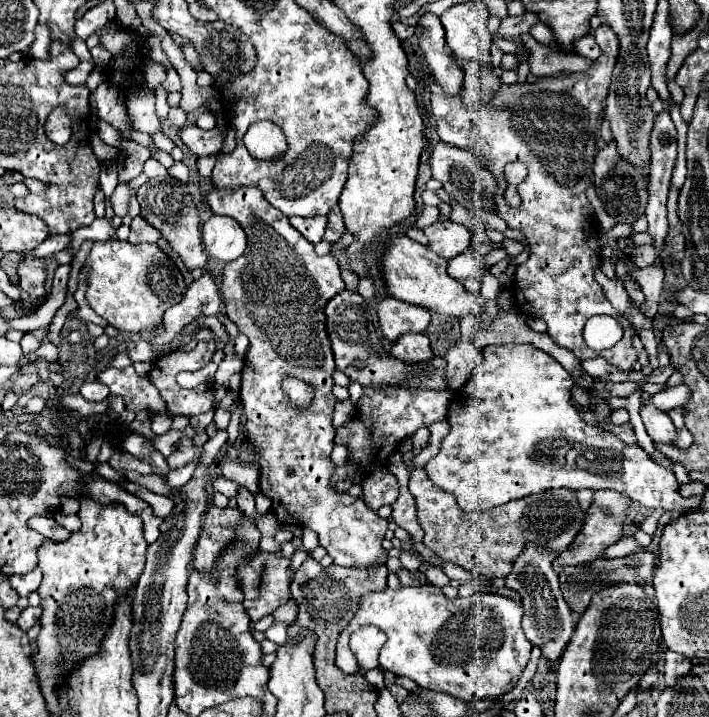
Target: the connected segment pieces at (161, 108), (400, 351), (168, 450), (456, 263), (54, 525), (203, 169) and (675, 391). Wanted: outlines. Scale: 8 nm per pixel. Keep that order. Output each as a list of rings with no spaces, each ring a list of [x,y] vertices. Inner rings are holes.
[[[157,89],[157,91],[155,91],[155,95],[157,95],[157,117],[159,117],[161,121],[165,121],[165,119],[167,119],[167,113],[169,113],[167,93],[165,93],[163,89]]]
[[[405,333],[393,345],[389,355],[403,363],[423,363],[423,361],[431,361],[431,357],[433,357],[429,339],[423,333]]]
[[[190,426],[183,429],[183,431],[171,428],[167,434],[153,439],[153,441],[155,441],[153,442],[153,445],[164,456],[169,456],[173,452],[173,447],[175,447],[176,441],[179,441],[183,436],[191,435],[191,437],[194,437],[195,434],[195,430]]]
[[[467,247],[467,253],[461,253],[459,257],[453,257],[449,261],[449,275],[457,281],[465,281],[469,277],[481,277],[485,273],[483,265],[481,265],[481,259],[473,257],[475,253],[475,247]]]
[[[33,517],[29,521],[29,527],[51,541],[67,541],[69,539],[69,531],[63,529],[53,517]]]
[[[215,155],[199,157],[199,161],[197,161],[197,173],[199,173],[199,177],[201,177],[203,183],[209,183],[209,177],[211,177],[213,165],[215,165]]]
[[[681,383],[677,387],[671,387],[671,389],[663,389],[659,393],[655,393],[651,397],[651,401],[661,409],[661,411],[671,411],[671,409],[677,409],[677,407],[683,407],[687,403],[687,397],[689,397],[689,389]]]

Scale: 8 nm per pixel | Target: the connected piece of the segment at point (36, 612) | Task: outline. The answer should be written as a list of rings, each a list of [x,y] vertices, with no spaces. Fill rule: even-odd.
[[[27,607],[27,609],[21,611],[21,617],[17,619],[17,625],[19,625],[23,631],[27,631],[27,629],[31,629],[33,625],[39,623],[39,617],[41,617],[41,609],[39,609],[39,607]]]

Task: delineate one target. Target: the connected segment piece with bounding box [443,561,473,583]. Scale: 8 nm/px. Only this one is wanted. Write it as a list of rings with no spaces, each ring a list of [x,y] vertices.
[[[443,561],[443,571],[445,571],[445,575],[447,575],[449,579],[457,579],[457,581],[461,581],[461,583],[473,579],[471,573],[465,573],[465,569],[461,569],[459,565],[453,565],[451,561]]]

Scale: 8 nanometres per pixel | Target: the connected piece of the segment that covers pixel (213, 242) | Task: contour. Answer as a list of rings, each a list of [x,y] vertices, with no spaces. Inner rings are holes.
[[[213,215],[203,223],[203,247],[205,251],[219,261],[233,261],[245,251],[247,237],[241,225],[233,217]]]

